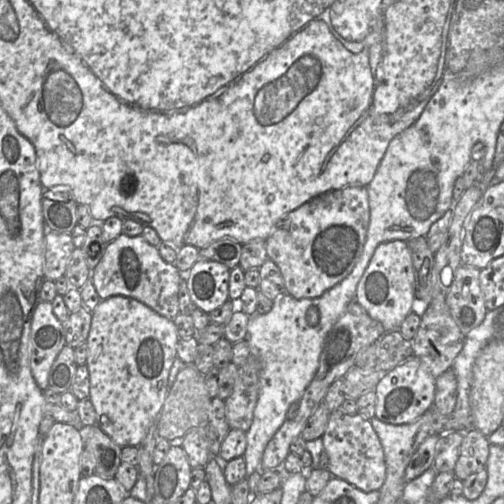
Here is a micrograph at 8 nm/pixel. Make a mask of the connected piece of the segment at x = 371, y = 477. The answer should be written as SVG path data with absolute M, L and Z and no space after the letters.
M341 409L332 411L322 441L332 477L341 478L364 492L381 489L386 479L386 463L383 447L370 419L359 413L345 413Z

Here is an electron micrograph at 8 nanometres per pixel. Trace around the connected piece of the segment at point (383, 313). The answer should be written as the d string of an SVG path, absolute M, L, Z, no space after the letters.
M392 240L379 244L358 283L355 300L390 332L400 330L401 323L412 312L414 298L414 267L407 242Z

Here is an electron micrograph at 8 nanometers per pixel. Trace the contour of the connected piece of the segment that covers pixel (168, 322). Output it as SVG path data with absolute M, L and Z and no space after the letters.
M122 295L101 300L92 311L85 365L89 371L89 400L96 412L96 425L117 445L138 447L156 421L168 394L168 378L177 356L180 337L173 319L158 314L144 303Z

